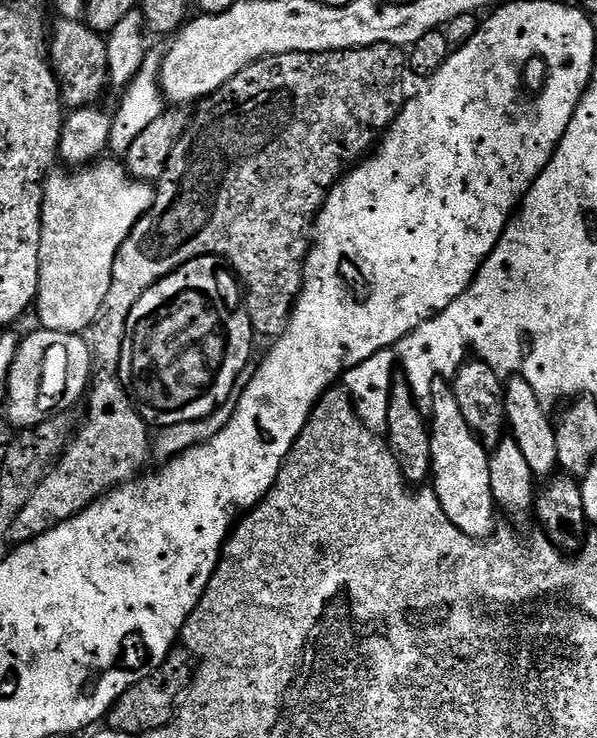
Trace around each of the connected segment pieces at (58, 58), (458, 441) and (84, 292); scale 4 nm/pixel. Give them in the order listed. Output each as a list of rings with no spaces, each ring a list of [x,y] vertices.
[[[60,18],[57,21],[50,28],[50,59],[60,84],[60,98],[72,110],[89,107],[104,84],[106,88],[109,83],[105,37],[80,20]]]
[[[441,378],[433,384],[430,399],[432,399],[432,416],[430,412],[430,431],[432,433],[431,479],[436,480],[434,499],[442,506],[446,518],[450,518],[450,522],[455,528],[462,530],[470,538],[483,542],[487,541],[497,531],[497,529],[495,530],[496,512],[498,513],[498,505],[496,499],[492,497],[492,487],[490,486],[489,449],[485,447],[480,437],[472,431],[466,418],[462,418],[462,410],[458,410],[456,396],[452,393],[451,383],[447,379]]]
[[[104,158],[92,165],[77,170],[66,171],[68,172],[54,168],[48,173],[47,178],[44,180],[43,206],[40,211],[39,290],[36,295],[35,303],[36,311],[38,310],[38,318],[41,322],[39,325],[45,331],[82,334],[91,327],[94,318],[97,317],[99,307],[102,306],[103,299],[106,298],[106,293],[110,288],[110,282],[113,278],[114,258],[118,254],[122,242],[126,242],[130,230],[134,230],[134,226],[150,210],[154,188],[151,183],[137,180],[136,177],[128,171],[127,167],[116,158]]]

